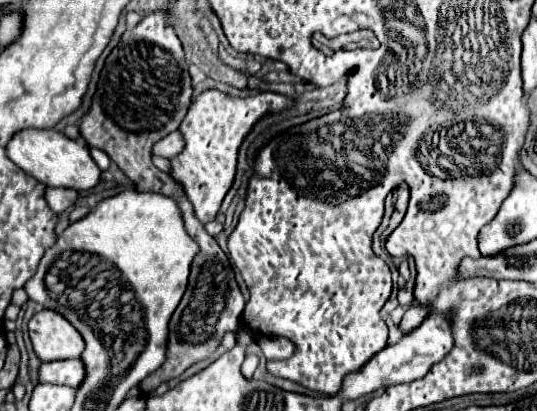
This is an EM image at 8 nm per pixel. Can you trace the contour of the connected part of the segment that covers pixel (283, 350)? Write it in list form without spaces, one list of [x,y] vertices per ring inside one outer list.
[[[261,336],[258,339],[258,344],[268,361],[280,361],[294,353],[294,345],[284,337]]]

